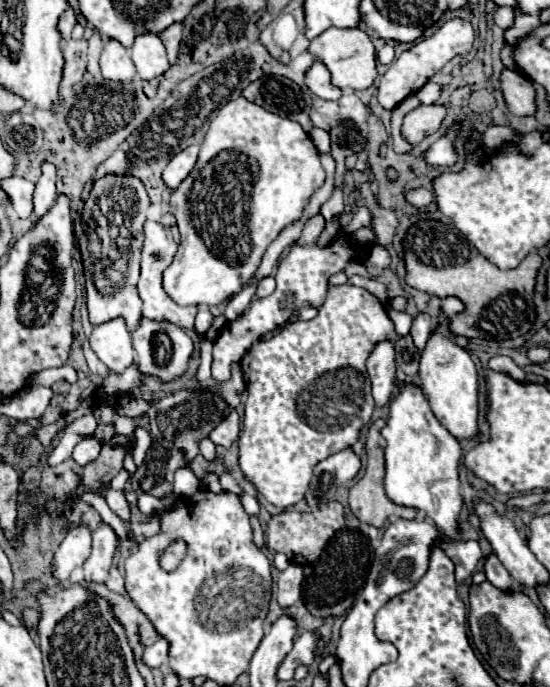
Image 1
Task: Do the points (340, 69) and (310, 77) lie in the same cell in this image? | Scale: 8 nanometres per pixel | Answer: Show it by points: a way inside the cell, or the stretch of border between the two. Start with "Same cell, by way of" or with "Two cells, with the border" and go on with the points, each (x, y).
Two cells, with the border (316, 59), (320, 60), (329, 69), (332, 83), (335, 86), (341, 88), (341, 90), (344, 90), (345, 92)

